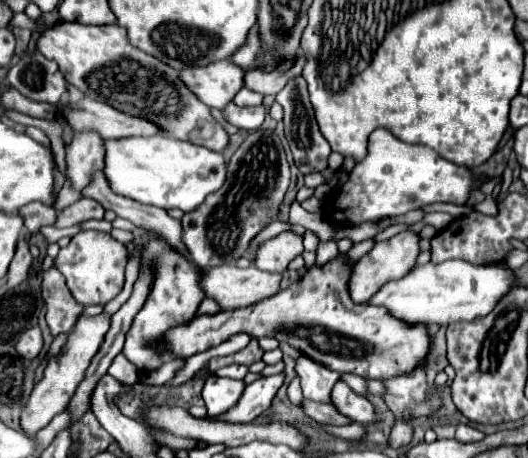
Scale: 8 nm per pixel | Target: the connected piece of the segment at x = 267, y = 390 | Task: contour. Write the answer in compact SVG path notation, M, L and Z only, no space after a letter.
M278 373L278 375L262 377L254 383L250 383L246 387L244 395L240 397L240 401L228 413L220 415L218 419L228 419L232 423L250 423L250 421L254 421L258 415L262 415L270 407L276 391L284 383L284 377L286 377L284 373Z

